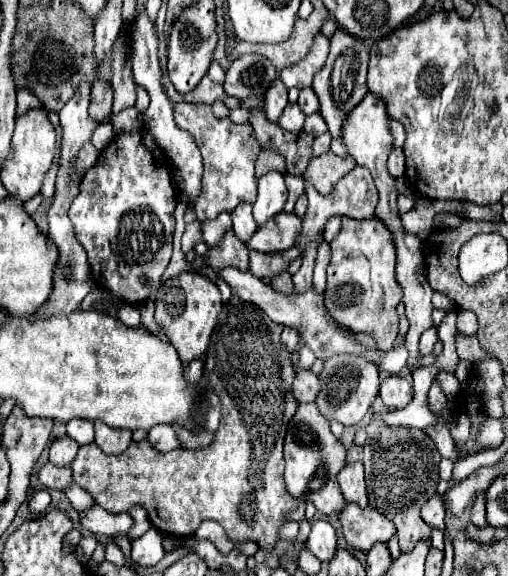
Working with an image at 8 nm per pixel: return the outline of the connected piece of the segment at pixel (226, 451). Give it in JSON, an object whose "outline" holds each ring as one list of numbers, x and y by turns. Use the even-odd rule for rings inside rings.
{"outline":[[232,295,218,317,218,325,212,333,204,359,204,379,208,387,222,397,222,401,230,401,230,405,224,407,230,411,222,411,222,421,212,443,204,449,177,448,160,453,144,438,132,441,130,447,120,455,106,455,94,443,84,445,72,463,76,483,88,491,108,513,126,513,132,505,142,505,158,531,188,537,196,533,202,521,214,519,224,527,230,541,254,541,260,545,260,549,272,549,278,541,280,525,286,521,302,521,306,509,304,499,298,499,286,491,282,477,282,443,298,403,292,395,292,383,296,377,292,355,280,343,280,333,282,327,272,323,264,311,260,315,260,309,254,303,240,303,240,299]]}

